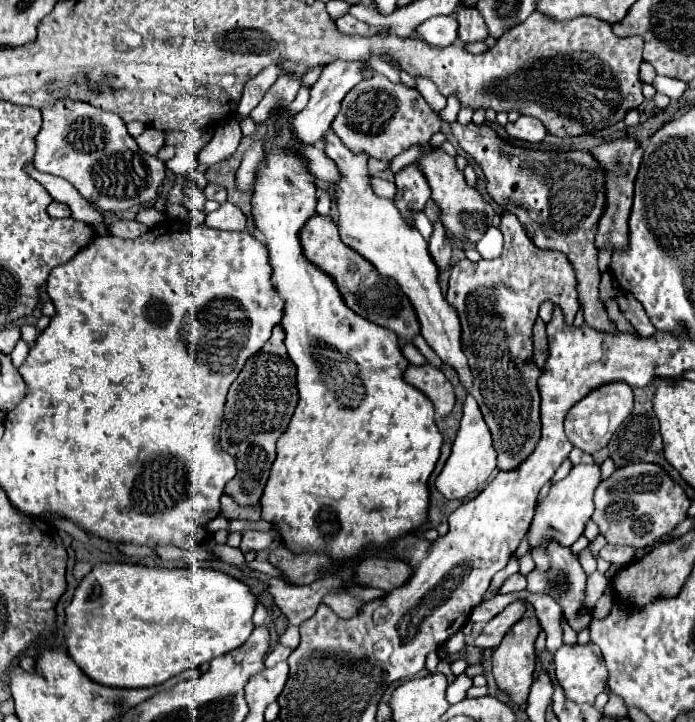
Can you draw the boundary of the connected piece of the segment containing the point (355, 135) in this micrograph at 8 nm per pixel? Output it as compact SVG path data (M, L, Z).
M372 73L344 97L332 131L354 153L366 151L374 159L392 161L410 145L428 143L432 133L440 131L440 119L416 89L404 83L392 83L380 73Z

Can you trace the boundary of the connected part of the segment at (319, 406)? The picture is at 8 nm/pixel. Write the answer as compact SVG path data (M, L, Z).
M284 107L274 109L272 113L272 125L270 125L270 137L266 141L266 159L260 165L260 169L256 171L256 179L254 179L254 193L252 193L252 217L254 217L254 225L264 233L266 237L266 247L270 251L270 265L274 269L272 273L272 283L276 287L276 291L280 293L280 297L284 299L284 317L280 321L282 329L284 329L284 343L288 349L290 359L296 365L296 385L298 385L298 407L292 415L292 421L288 425L288 429L284 431L284 435L278 439L278 457L272 465L264 495L262 495L262 519L270 521L276 525L276 529L280 531L282 539L286 541L288 549L292 549L294 553L326 553L334 559L350 559L356 557L364 551L364 547L368 543L374 545L386 545L388 541L402 537L410 531L414 531L424 519L426 519L426 511L428 511L428 477L440 457L440 445L442 445L442 435L434 423L434 409L432 409L432 401L428 401L428 397L424 397L424 393L420 393L418 389L412 389L412 385L406 385L404 381L404 369L408 369L408 359L402 355L400 343L396 333L392 333L386 327L380 325L372 325L368 319L360 317L358 313L352 313L352 309L348 309L348 305L344 305L344 299L340 297L340 291L336 289L336 283L332 281L332 277L328 277L328 273L324 273L320 267L310 265L310 261L304 257L304 249L300 245L300 229L306 225L306 221L316 213L316 203L318 203L318 195L316 195L316 177L308 171L308 161L300 155L298 149L302 149L304 145L300 145L300 141L296 143L292 137L292 119L286 119L286 123L282 123L284 119Z

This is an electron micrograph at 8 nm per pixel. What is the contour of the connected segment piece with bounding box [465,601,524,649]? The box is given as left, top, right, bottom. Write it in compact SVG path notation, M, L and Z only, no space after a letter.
M514 601L510 603L502 613L498 613L494 619L490 619L486 623L486 627L482 629L482 633L478 637L466 636L465 642L468 646L480 647L480 649L488 649L488 647L496 647L500 645L502 637L506 635L506 631L516 623L520 621L524 613L524 603L522 601Z

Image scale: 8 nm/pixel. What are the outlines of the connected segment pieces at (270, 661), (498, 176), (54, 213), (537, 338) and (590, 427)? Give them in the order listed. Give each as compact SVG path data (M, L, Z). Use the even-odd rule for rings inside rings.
M276 645L276 647L268 653L268 657L266 657L264 663L266 663L266 667L270 667L270 665L274 665L274 663L286 661L288 655L290 655L290 649L286 649L286 647L282 647L282 645Z
M458 121L450 123L450 131L460 143L460 147L476 159L476 163L482 167L486 175L486 187L488 195L502 207L506 207L510 213L514 213L528 235L532 237L534 245L540 249L558 249L562 251L574 265L576 277L578 277L578 287L580 287L580 305L584 307L584 319L588 325L600 329L600 331L610 331L610 319L604 309L604 303L598 299L598 283L600 283L600 271L596 267L596 247L594 247L594 233L596 233L596 223L602 215L604 209L604 171L592 159L588 151L540 151L540 149L528 149L514 145L510 139L500 137L488 123L476 125L468 123L462 125Z
M52 201L52 205L48 207L48 215L54 217L54 219L64 219L64 217L70 217L70 207L64 205L64 203L56 203Z
M538 317L534 325L534 363L544 367L548 361L548 339L546 339L546 323Z
M614 381L608 385L600 385L598 389L592 389L590 395L580 399L566 415L566 433L574 447L580 447L586 453L596 453L602 447L608 445L614 431L620 427L620 423L632 413L634 407L634 393L632 387L624 385L622 381Z

